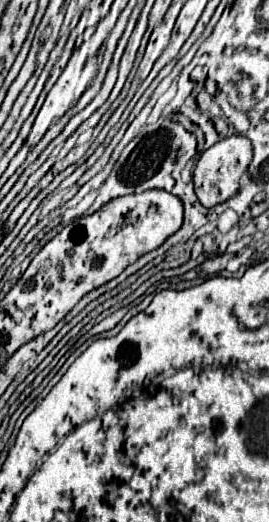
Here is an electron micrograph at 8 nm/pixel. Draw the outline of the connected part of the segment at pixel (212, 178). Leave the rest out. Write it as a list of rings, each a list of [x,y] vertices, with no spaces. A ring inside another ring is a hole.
[[[241,134],[227,136],[227,138],[219,140],[217,144],[213,144],[209,150],[205,150],[195,166],[195,172],[193,172],[195,194],[197,194],[199,202],[205,208],[213,208],[213,206],[229,200],[231,196],[235,196],[239,192],[239,180],[251,164],[251,156],[253,156],[251,140],[247,140]]]

